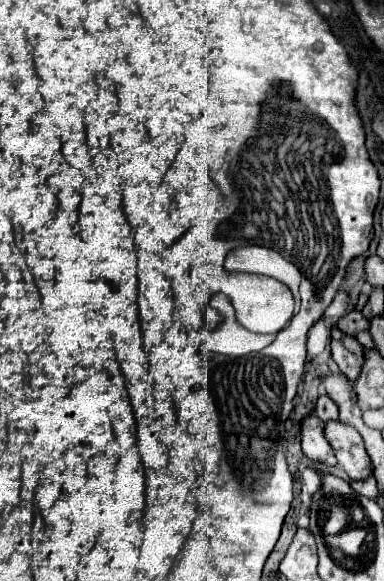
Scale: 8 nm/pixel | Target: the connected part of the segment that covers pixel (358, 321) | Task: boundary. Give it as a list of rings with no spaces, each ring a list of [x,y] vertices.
[[[350,311],[346,313],[340,321],[338,321],[338,327],[340,331],[348,333],[348,335],[356,335],[358,331],[366,331],[368,329],[368,319],[360,313],[360,311]]]

